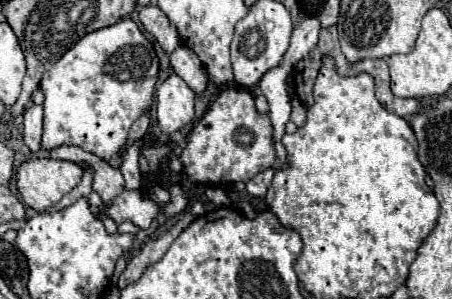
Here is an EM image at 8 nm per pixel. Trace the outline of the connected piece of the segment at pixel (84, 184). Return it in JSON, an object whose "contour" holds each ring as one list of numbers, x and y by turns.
{"contour":[[86,166,82,180,76,184,76,188,72,188,72,190,56,204,56,210,62,210,62,208,70,206,70,204,76,202,78,198,86,198,86,196,92,192,92,178,94,178,94,170,92,170,90,166]]}

